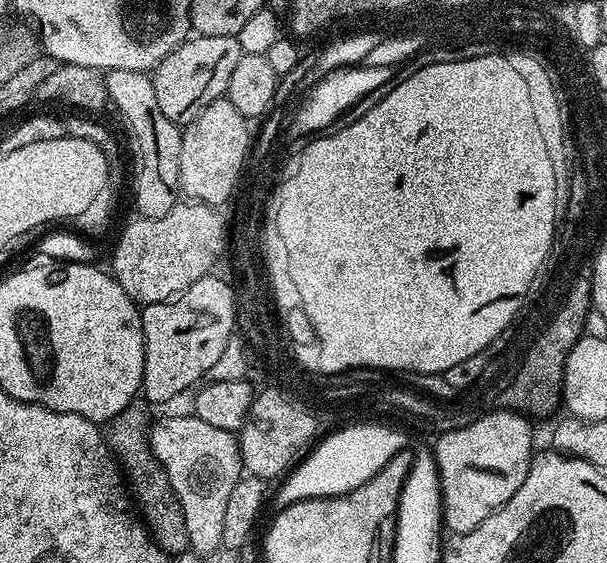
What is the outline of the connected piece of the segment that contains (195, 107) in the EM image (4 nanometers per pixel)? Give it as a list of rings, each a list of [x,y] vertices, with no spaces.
[[[192,36],[174,52],[159,62],[150,77],[154,84],[154,97],[162,108],[166,120],[187,124],[204,111],[214,100],[225,97],[230,75],[240,59],[240,45],[236,36]]]

